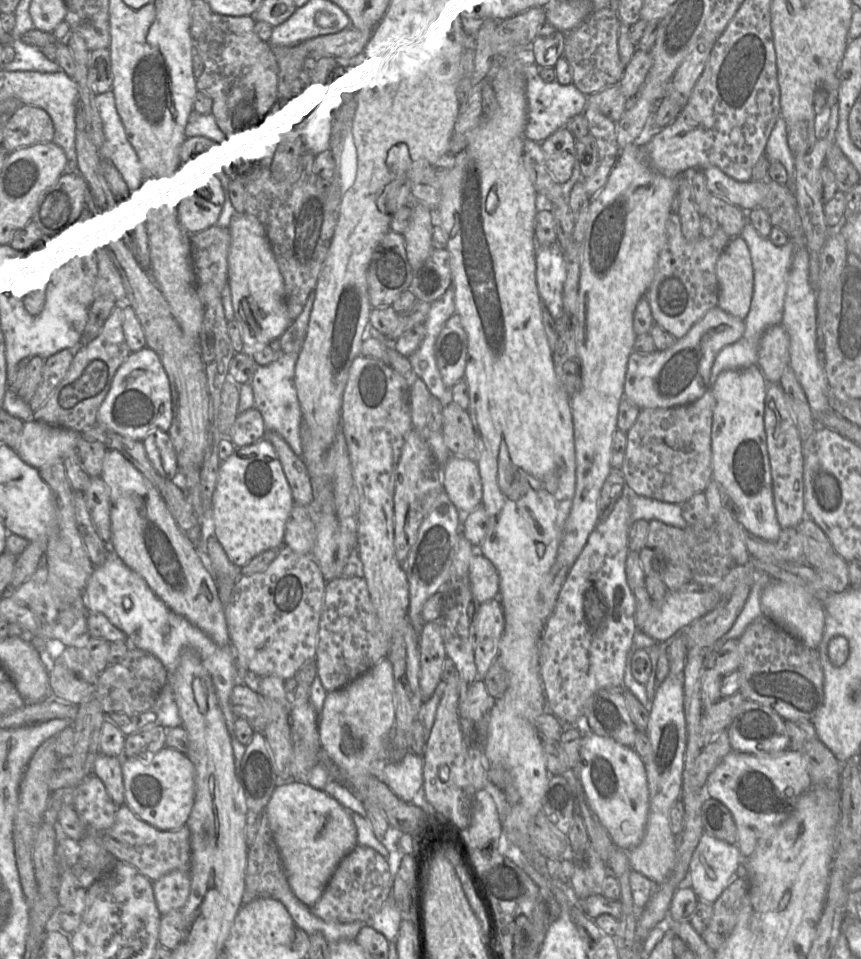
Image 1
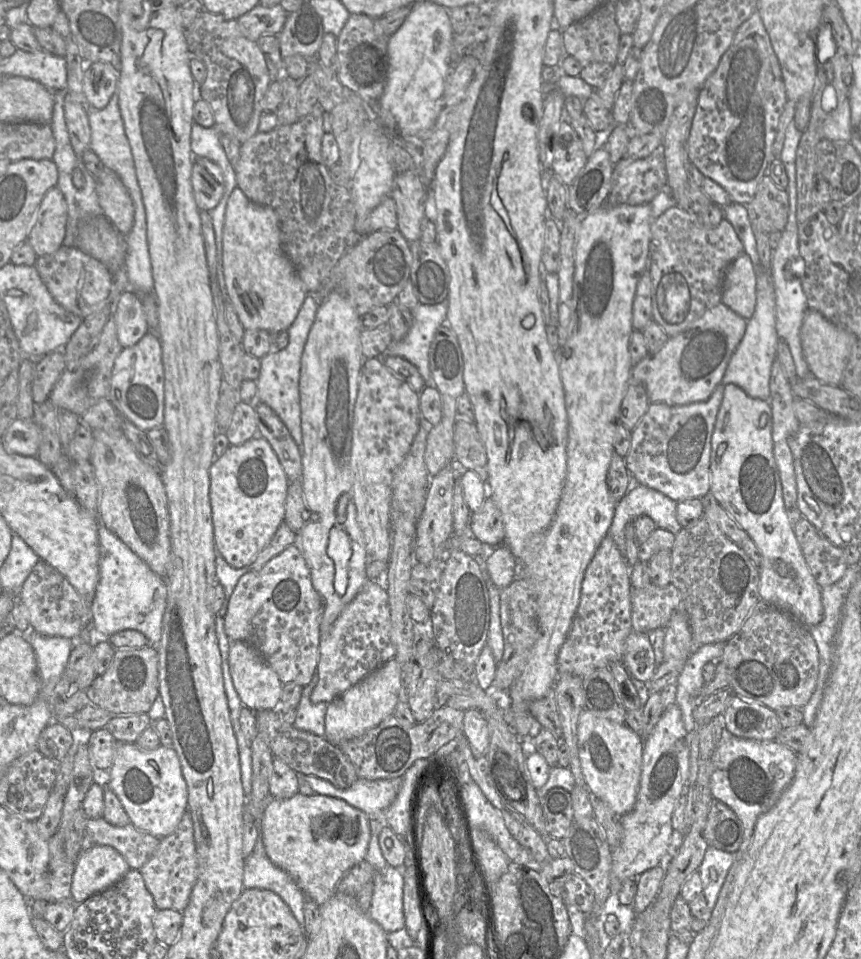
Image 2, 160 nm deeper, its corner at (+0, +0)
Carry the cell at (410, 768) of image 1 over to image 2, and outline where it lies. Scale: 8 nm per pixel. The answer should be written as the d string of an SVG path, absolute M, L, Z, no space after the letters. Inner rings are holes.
M297 773L319 795L342 799L352 807L364 812L370 820L388 826L385 810L394 802L402 785L402 777L383 780L358 779L350 788L336 788L329 781L315 776Z

